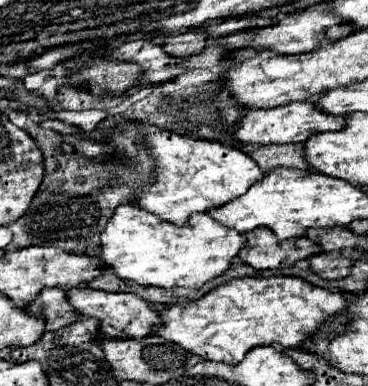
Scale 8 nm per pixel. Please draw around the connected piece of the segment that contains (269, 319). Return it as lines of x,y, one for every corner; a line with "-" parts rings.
241,277
233,279
229,283
223,283
215,287
213,291
205,293
203,297
195,301
183,301
165,305
161,315
161,325
153,327
153,333
159,337
173,341
181,345
183,349
191,351
193,355
199,355
209,361
223,361
229,365
239,363
239,359
245,357
245,353
259,345
273,345
279,343
283,347
299,347
305,339
309,339
321,323
325,323
333,315
343,315
347,307
347,301
341,293
327,291
323,287
315,287
299,277

